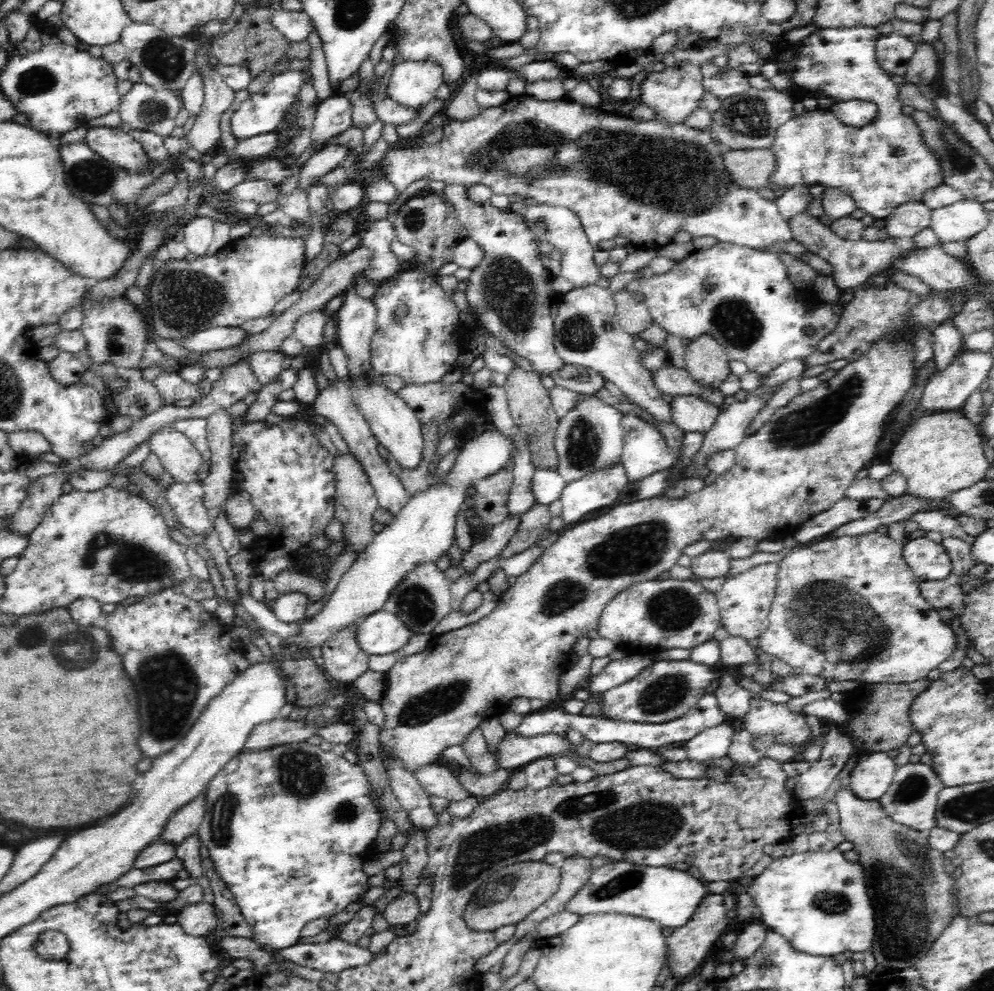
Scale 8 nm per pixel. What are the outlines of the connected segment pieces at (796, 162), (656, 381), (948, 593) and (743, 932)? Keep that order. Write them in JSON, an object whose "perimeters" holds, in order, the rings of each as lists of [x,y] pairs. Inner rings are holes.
{"perimeters":[[[[876,27],[821,28],[803,41],[789,45],[786,49],[794,51],[796,58],[786,64],[792,75],[793,89],[796,87],[824,94],[832,100],[866,100],[877,105],[878,113],[866,127],[853,127],[842,124],[830,110],[805,110],[800,116],[780,126],[771,153],[776,166],[768,183],[780,187],[796,185],[823,185],[838,188],[852,196],[857,208],[871,214],[875,219],[885,219],[894,209],[906,202],[920,202],[924,194],[945,183],[942,162],[936,154],[931,154],[922,131],[913,118],[902,112],[899,89],[892,75],[886,72],[876,60],[875,44],[881,34]]],[[[672,364],[662,365],[658,369],[648,372],[653,386],[659,389],[664,395],[672,397],[690,395],[707,398],[718,407],[724,402],[727,396],[721,391],[708,391],[699,386],[698,382],[685,369],[680,369]]],[[[952,579],[920,581],[918,586],[922,597],[938,610],[948,608],[958,615],[963,608],[964,590]]],[[[756,920],[742,925],[737,931],[737,940],[731,951],[724,950],[721,956],[721,962],[731,963],[733,958],[747,959],[751,957],[755,950],[758,950],[762,943],[765,941],[767,928],[764,923]]]]}

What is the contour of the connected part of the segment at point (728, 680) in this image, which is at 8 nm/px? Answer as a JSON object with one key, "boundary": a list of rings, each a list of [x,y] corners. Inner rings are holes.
{"boundary":[[[728,668],[714,689],[718,704],[726,719],[741,720],[749,711],[751,692],[738,683],[739,674],[736,668]]]}

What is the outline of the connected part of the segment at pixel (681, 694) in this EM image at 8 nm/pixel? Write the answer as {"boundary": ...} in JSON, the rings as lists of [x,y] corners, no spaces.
{"boundary":[[[658,660],[633,680],[602,693],[601,714],[607,719],[642,724],[665,724],[680,718],[710,689],[715,680],[713,666],[688,660]]]}

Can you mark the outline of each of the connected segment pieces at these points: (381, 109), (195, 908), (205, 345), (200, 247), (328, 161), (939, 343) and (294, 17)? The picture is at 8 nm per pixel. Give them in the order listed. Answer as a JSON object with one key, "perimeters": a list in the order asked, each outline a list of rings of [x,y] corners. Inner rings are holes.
{"perimeters":[[[[375,74],[372,82],[370,89],[362,87],[358,88],[358,91],[371,100],[374,113],[376,113],[376,117],[378,117],[380,122],[383,122],[384,125],[392,124],[393,126],[399,126],[412,123],[413,119],[417,118],[417,114],[420,113],[420,110],[410,111],[403,109],[398,103],[394,103],[394,100],[387,98],[386,91],[380,92],[378,86],[382,84],[382,77],[378,77],[378,75]]],[[[202,902],[187,904],[178,913],[178,923],[190,936],[208,937],[218,926],[214,905]]],[[[212,327],[202,330],[202,332],[194,332],[192,336],[186,336],[182,340],[178,340],[178,344],[182,348],[196,352],[212,352],[224,348],[234,348],[240,346],[250,333],[246,333],[240,327]]],[[[192,215],[180,224],[183,227],[183,241],[188,252],[197,255],[197,258],[208,255],[215,222],[216,220],[210,217]]],[[[336,144],[326,145],[318,154],[310,156],[300,168],[298,168],[298,189],[309,191],[314,187],[314,180],[324,177],[338,167],[346,157],[350,149]]],[[[948,318],[942,324],[932,328],[933,357],[936,373],[946,368],[946,366],[950,366],[950,362],[962,350],[963,340],[961,339],[960,331],[951,323],[951,320],[952,318]]],[[[272,10],[269,19],[290,42],[306,41],[308,34],[315,28],[314,23],[303,10]]]]}

